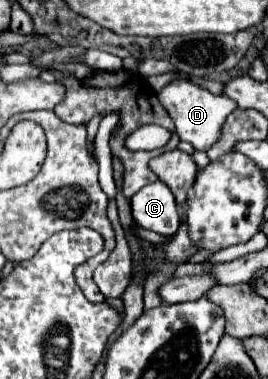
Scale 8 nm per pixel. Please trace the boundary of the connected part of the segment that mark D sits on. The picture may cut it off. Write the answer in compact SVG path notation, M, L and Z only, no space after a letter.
M185 79L171 81L169 87L165 87L161 93L157 93L157 99L171 115L171 119L175 123L175 133L179 135L179 139L189 141L197 151L207 151L221 139L221 131L223 131L223 123L225 123L227 115L231 115L237 109L235 101L227 99L225 95L213 95L207 89L203 89L191 81L185 81Z

